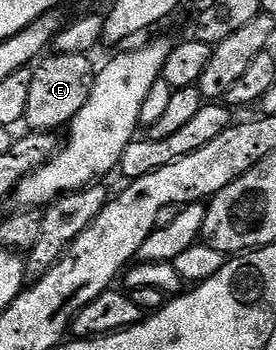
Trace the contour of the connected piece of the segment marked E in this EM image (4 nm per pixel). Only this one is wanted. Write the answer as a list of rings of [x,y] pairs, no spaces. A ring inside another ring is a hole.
[[[50,54],[34,68],[32,91],[28,94],[28,110],[24,121],[29,131],[57,133],[58,128],[65,129],[76,118],[76,114],[84,110],[84,102],[88,102],[88,94],[92,94],[96,75],[96,64],[90,59],[89,55]]]

